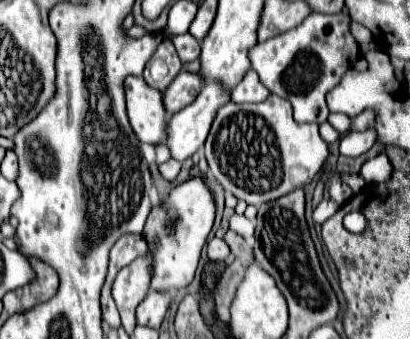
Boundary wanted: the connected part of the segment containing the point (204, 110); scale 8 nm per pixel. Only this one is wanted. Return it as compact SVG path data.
M207 82L189 106L169 118L165 146L173 160L183 162L203 146L213 116L225 102L229 102L229 92L225 92L219 82Z

